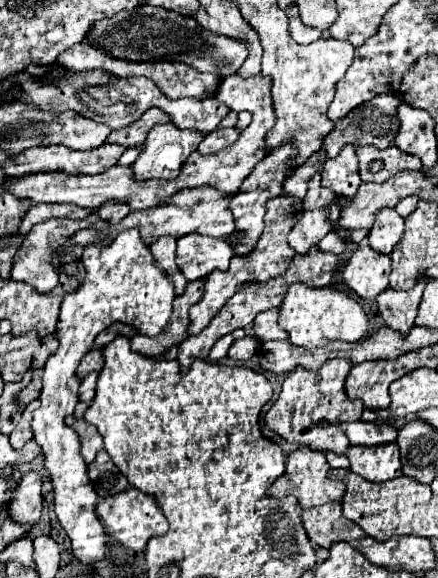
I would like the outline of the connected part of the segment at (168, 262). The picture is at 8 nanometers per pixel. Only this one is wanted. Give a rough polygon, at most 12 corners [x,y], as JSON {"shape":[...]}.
{"shape":[[160,237],[150,245],[158,265],[182,295],[188,281],[180,275],[174,257],[176,241]]}

